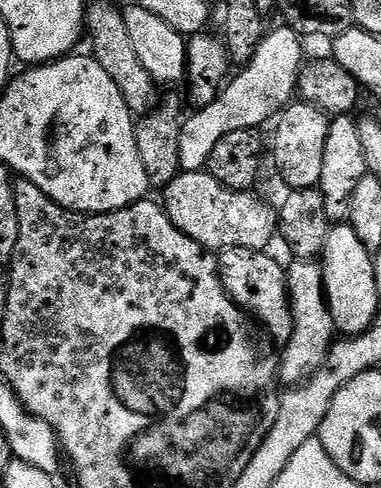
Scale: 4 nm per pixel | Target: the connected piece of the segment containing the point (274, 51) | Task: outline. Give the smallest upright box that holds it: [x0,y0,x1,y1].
[180,25,306,171]

